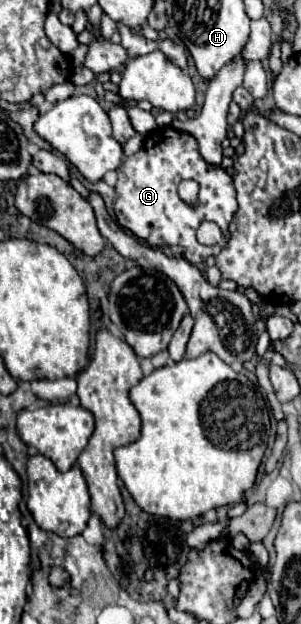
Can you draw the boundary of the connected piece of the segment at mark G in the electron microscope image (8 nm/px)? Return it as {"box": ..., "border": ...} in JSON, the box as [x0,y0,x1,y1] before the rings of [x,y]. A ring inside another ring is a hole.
{"box":[113,127,237,263],"border":[[[173,127],[155,129],[145,137],[139,153],[123,159],[117,175],[117,199],[113,205],[115,217],[123,229],[131,231],[151,247],[183,247],[189,263],[203,263],[209,255],[217,255],[213,253],[215,247],[205,247],[195,239],[199,223],[207,219],[215,221],[223,231],[223,241],[217,249],[223,249],[225,243],[229,243],[229,223],[237,211],[233,179],[223,167],[209,167],[209,163],[197,155],[197,139],[193,139],[193,135],[185,135],[185,131]],[[183,179],[195,179],[201,187],[197,209],[189,207],[177,195],[177,185]]]}

